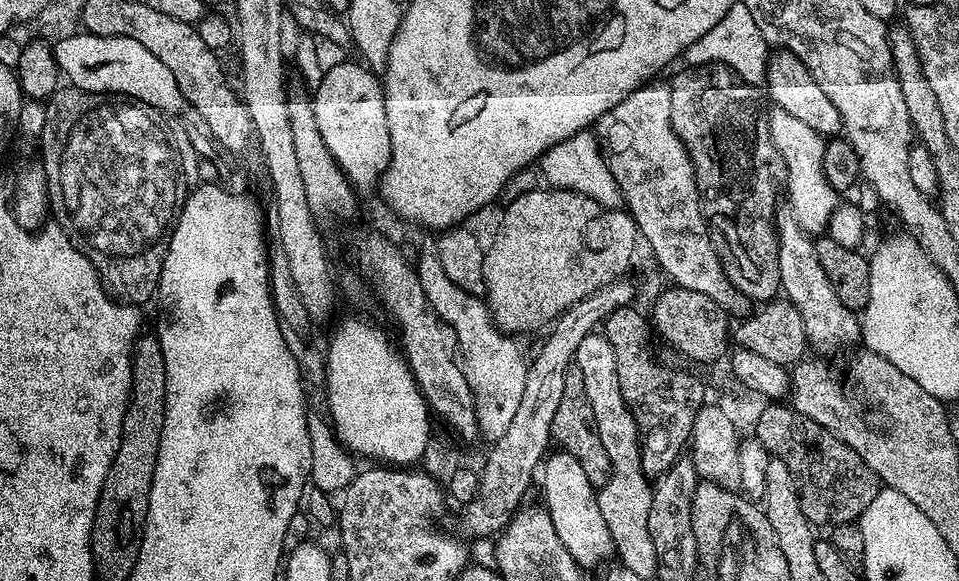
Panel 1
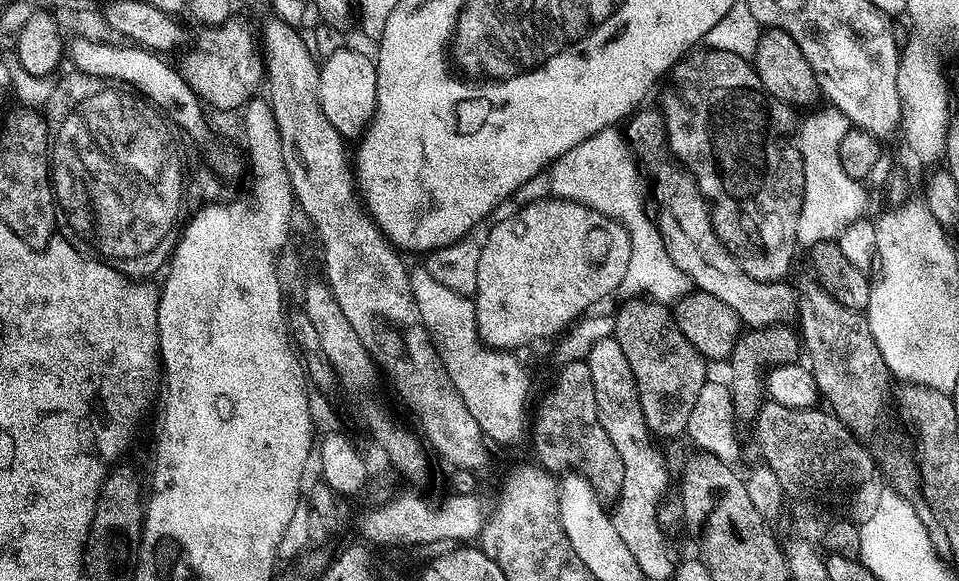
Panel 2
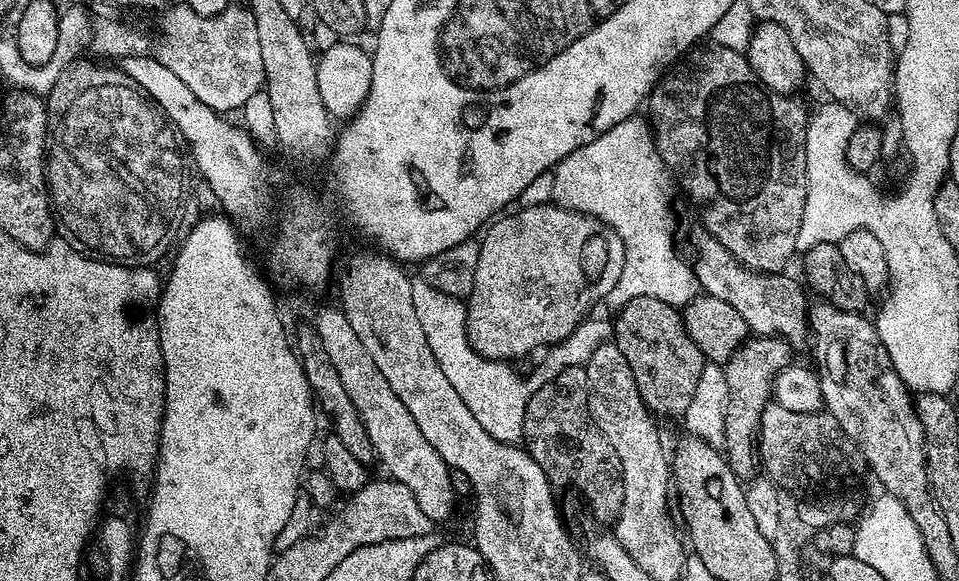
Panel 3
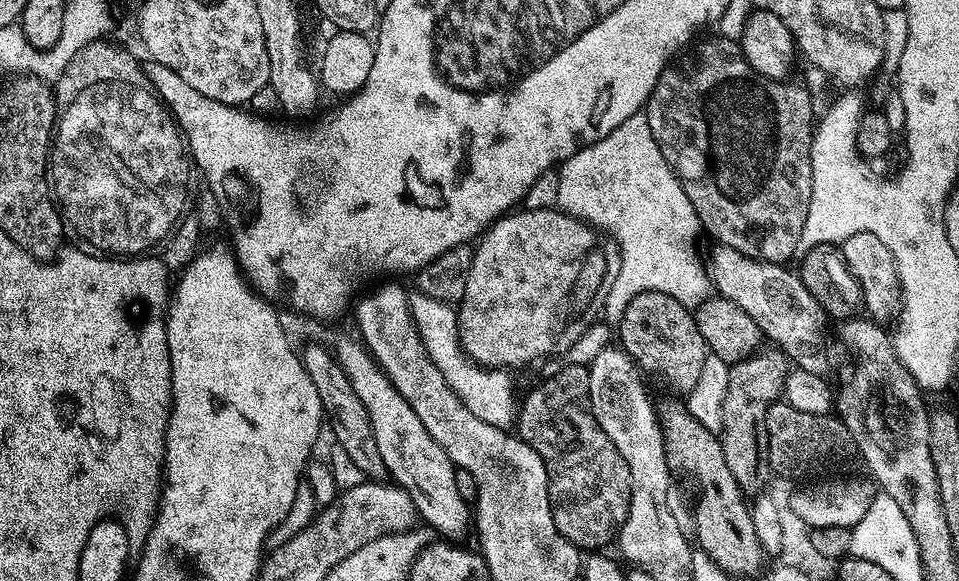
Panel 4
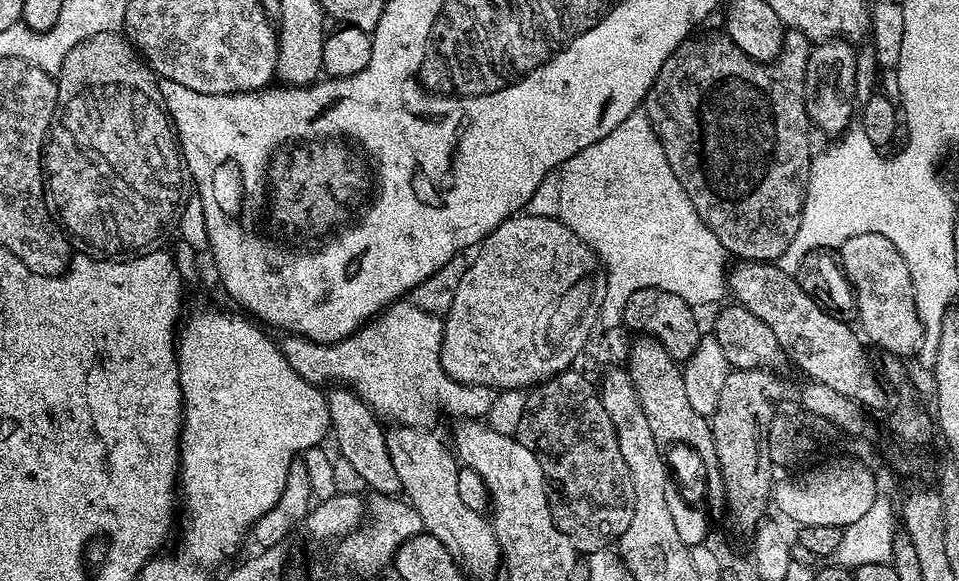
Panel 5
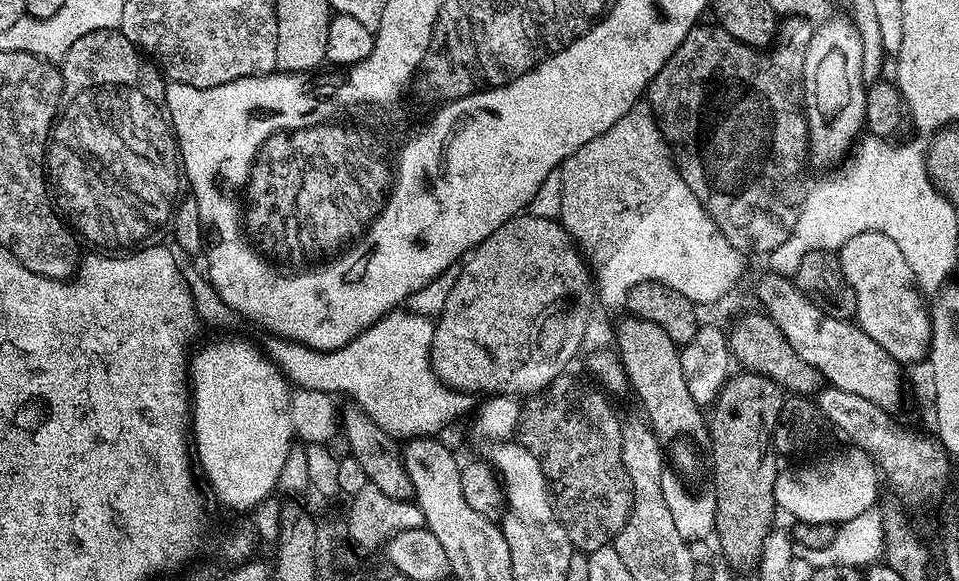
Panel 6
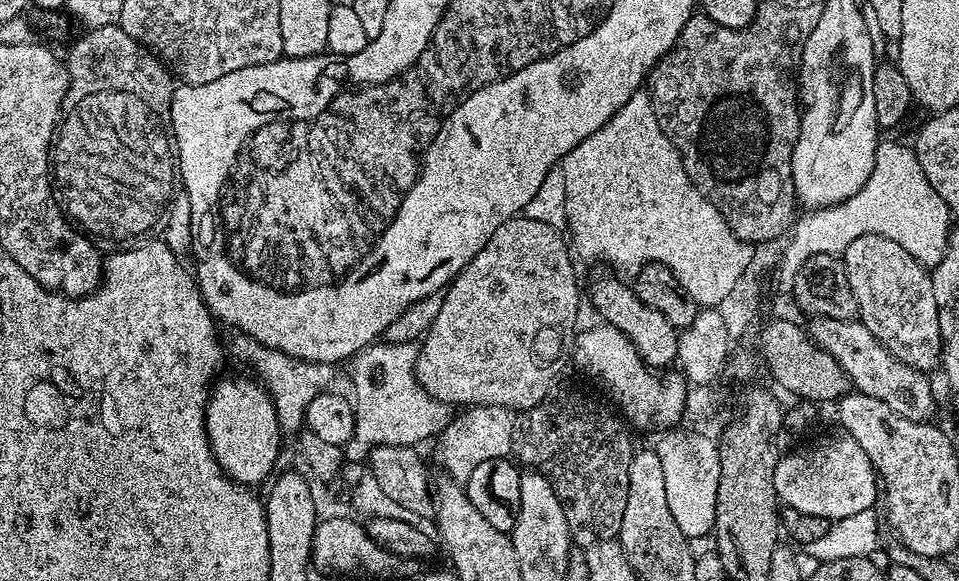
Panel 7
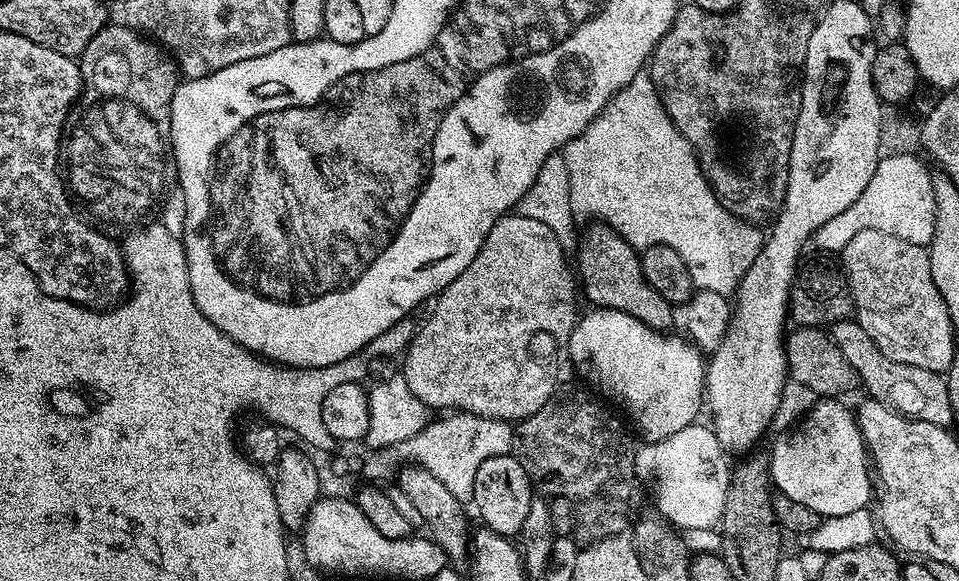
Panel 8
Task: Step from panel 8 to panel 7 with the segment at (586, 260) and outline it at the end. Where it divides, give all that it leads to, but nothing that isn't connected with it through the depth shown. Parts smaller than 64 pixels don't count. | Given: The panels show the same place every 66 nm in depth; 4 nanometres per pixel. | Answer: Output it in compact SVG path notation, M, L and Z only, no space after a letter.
M610 275L612 276L598 277L592 284L592 304L596 307L597 314L600 315L597 317L603 323L612 324L618 330L622 330L622 334L626 334L626 338L630 338L630 342L636 347L638 354L644 359L649 369L664 370L675 365L677 363L676 351L678 350L677 329L673 328L670 322L666 322L666 318L662 318L662 314L658 314L658 310L642 303L635 287L628 285L627 288L620 281L623 279L619 275Z

